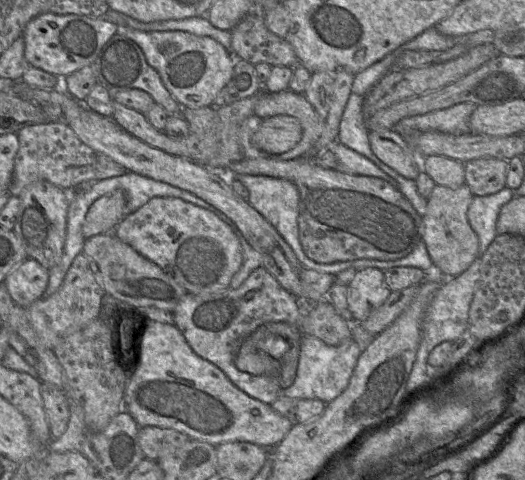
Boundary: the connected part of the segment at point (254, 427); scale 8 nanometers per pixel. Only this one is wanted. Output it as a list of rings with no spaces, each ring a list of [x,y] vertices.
[[[153,321],[143,337],[139,367],[128,378],[123,409],[139,427],[175,429],[214,446],[250,442],[270,447],[278,445],[293,427],[271,405],[243,392],[216,365],[198,356],[175,325]]]

